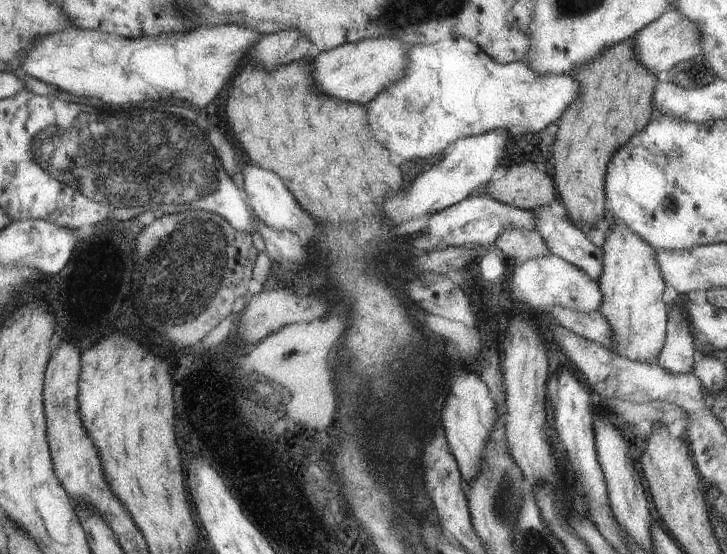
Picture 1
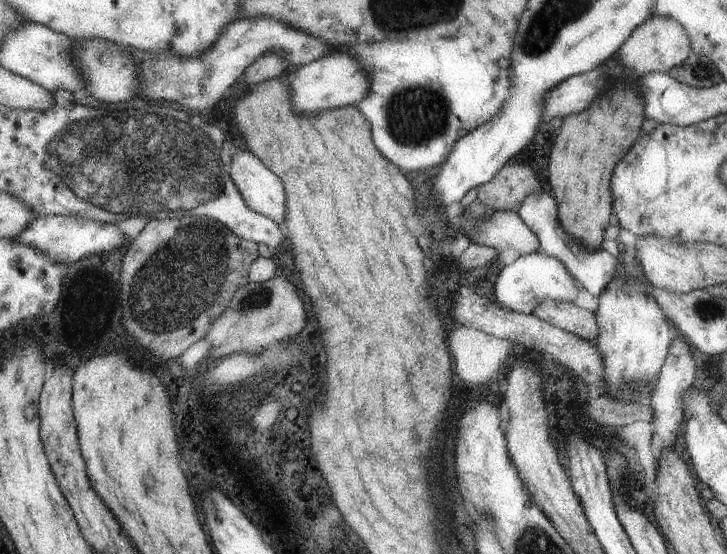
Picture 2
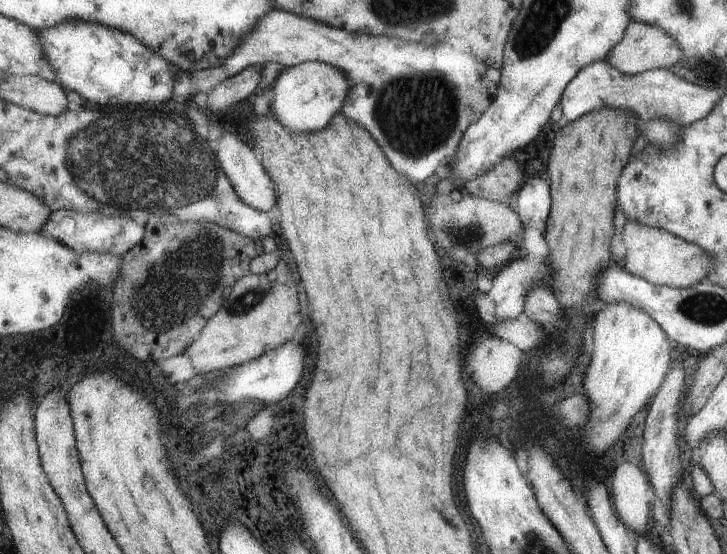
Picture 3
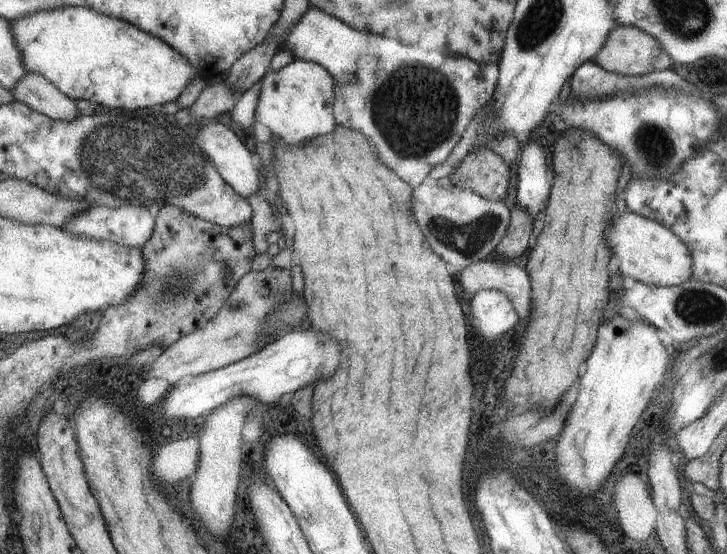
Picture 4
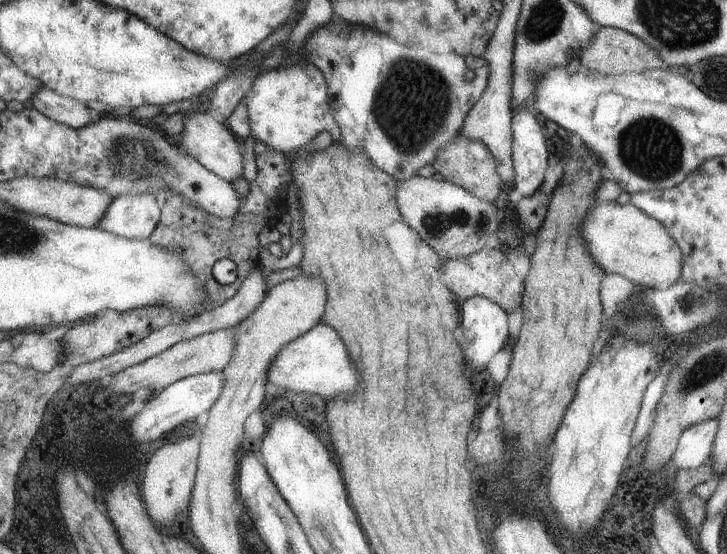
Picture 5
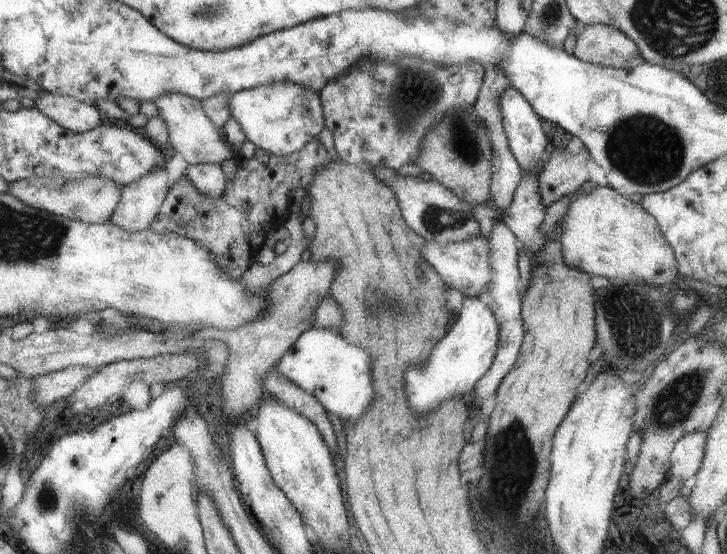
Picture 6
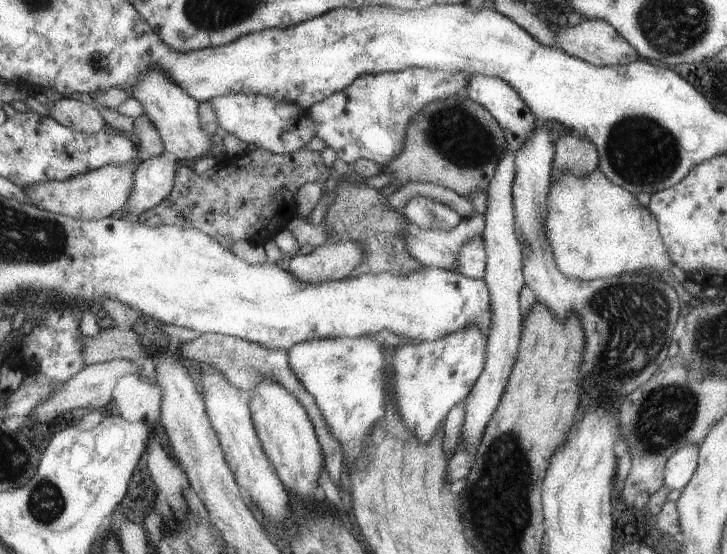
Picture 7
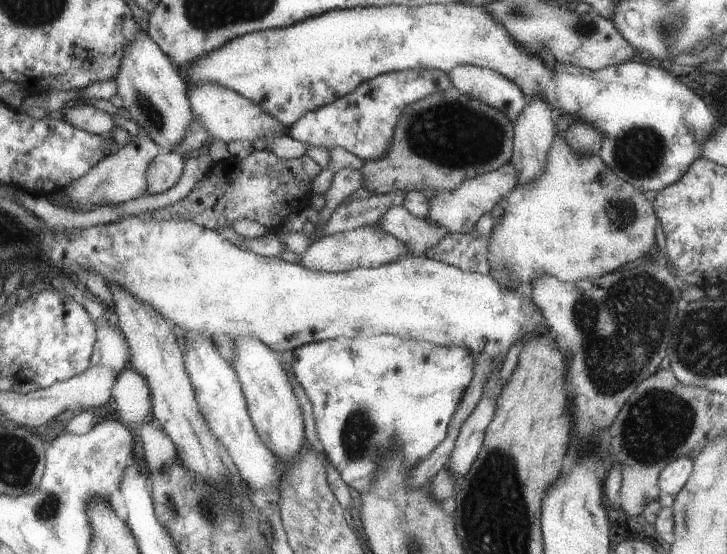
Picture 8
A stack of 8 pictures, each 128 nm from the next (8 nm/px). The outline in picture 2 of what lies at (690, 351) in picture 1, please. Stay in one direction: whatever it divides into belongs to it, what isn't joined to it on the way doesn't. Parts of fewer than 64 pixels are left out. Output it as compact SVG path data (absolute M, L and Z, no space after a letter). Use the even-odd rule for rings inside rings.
M677 335L669 350L667 350L666 358L663 360L662 368L659 368L659 375L652 383L652 391L649 399L646 400L647 405L651 408L653 414L653 434L651 434L649 453L653 458L653 468L657 468L659 462L659 454L667 448L672 448L675 436L677 436L677 424L683 415L683 406L681 406L681 396L683 392L692 385L695 378L695 367L691 353L689 353L689 345L685 342L685 338Z

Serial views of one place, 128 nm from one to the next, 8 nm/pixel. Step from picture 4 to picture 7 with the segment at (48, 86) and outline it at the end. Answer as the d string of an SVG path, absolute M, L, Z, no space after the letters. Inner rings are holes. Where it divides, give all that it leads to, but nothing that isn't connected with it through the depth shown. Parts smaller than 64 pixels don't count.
M61 97L46 109L49 117L75 132L93 134L107 127L95 108L78 100Z

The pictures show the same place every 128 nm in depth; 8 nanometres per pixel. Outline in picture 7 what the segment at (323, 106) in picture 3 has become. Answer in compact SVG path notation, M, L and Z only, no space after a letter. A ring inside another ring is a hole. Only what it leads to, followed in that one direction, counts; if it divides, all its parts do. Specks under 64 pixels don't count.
M229 93L221 96L215 96L208 100L215 112L217 118L218 131L223 130L227 134L241 140L246 144L255 144L256 147L266 149L267 152L272 152L278 155L292 153L302 148L309 140L314 137L315 124L311 122L311 116L308 110L299 108L299 104L295 102L285 102L285 100L275 100L271 96L261 96L261 94L243 94Z

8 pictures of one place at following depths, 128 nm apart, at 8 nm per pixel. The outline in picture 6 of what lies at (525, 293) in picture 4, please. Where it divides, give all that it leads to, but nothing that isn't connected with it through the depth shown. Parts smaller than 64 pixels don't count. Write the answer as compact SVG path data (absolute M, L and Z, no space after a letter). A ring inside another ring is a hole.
M481 233L479 236L469 236L463 242L449 244L435 244L424 242L422 250L423 258L434 268L445 284L450 289L457 290L465 297L487 298L487 286L489 286L489 244Z

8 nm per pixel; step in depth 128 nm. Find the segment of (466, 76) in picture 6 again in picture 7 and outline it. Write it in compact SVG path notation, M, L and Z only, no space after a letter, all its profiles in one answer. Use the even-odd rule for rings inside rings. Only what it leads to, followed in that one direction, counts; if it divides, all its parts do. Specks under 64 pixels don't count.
M409 67L401 71L381 72L377 74L363 74L357 76L349 86L335 91L333 94L313 104L307 110L311 122L315 124L314 137L319 137L326 146L333 149L335 156L348 165L358 158L371 160L382 166L389 166L395 156L399 156L403 143L406 142L406 128L415 114L434 100L441 100L454 94L464 94L466 80L471 73L464 71L448 73L445 71L431 71L427 68Z

